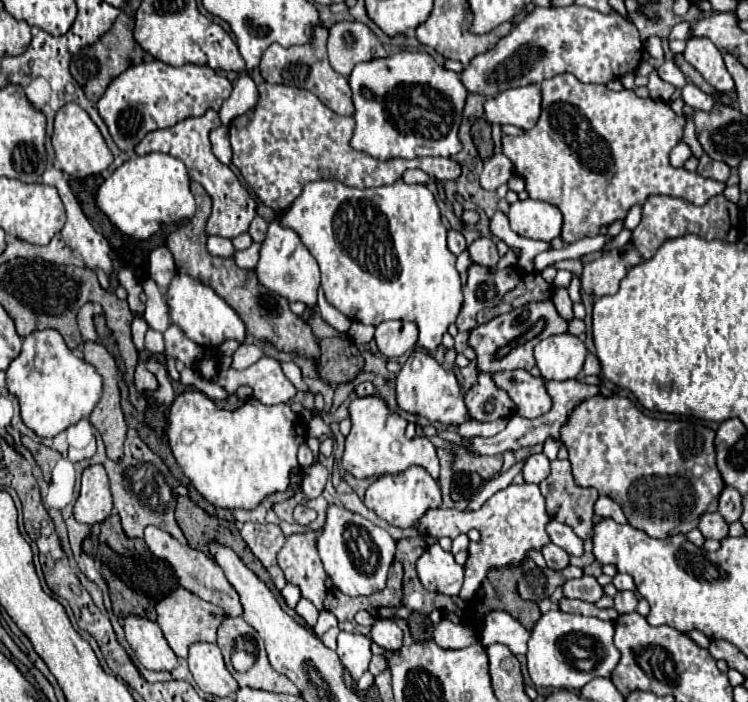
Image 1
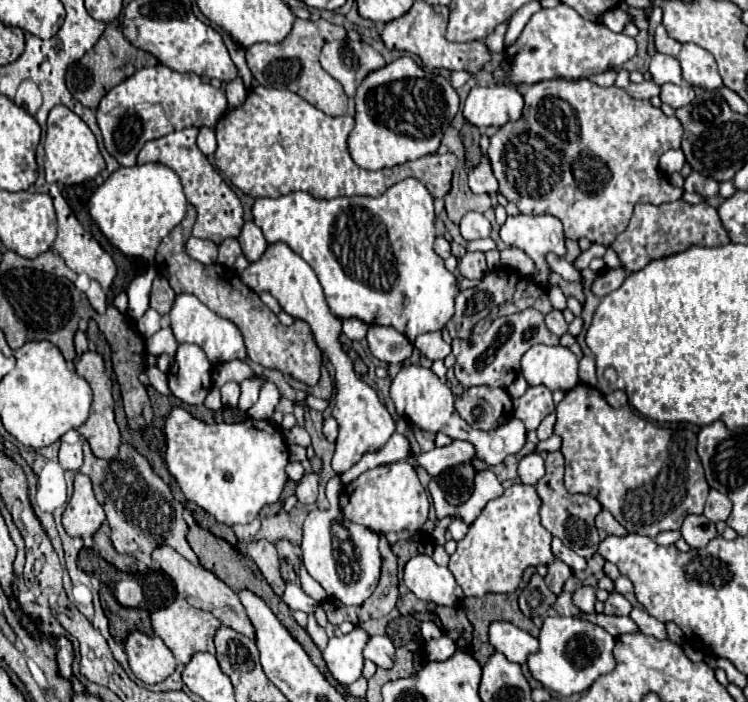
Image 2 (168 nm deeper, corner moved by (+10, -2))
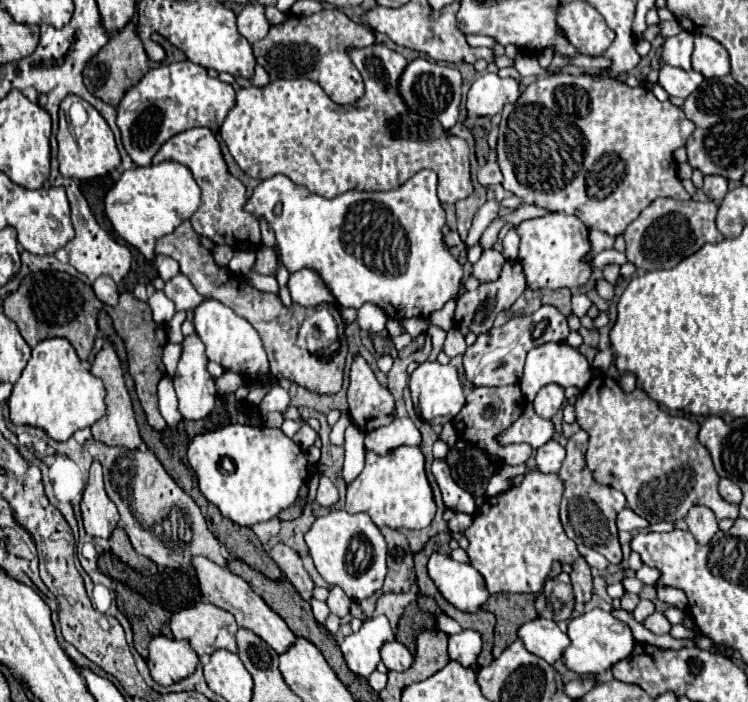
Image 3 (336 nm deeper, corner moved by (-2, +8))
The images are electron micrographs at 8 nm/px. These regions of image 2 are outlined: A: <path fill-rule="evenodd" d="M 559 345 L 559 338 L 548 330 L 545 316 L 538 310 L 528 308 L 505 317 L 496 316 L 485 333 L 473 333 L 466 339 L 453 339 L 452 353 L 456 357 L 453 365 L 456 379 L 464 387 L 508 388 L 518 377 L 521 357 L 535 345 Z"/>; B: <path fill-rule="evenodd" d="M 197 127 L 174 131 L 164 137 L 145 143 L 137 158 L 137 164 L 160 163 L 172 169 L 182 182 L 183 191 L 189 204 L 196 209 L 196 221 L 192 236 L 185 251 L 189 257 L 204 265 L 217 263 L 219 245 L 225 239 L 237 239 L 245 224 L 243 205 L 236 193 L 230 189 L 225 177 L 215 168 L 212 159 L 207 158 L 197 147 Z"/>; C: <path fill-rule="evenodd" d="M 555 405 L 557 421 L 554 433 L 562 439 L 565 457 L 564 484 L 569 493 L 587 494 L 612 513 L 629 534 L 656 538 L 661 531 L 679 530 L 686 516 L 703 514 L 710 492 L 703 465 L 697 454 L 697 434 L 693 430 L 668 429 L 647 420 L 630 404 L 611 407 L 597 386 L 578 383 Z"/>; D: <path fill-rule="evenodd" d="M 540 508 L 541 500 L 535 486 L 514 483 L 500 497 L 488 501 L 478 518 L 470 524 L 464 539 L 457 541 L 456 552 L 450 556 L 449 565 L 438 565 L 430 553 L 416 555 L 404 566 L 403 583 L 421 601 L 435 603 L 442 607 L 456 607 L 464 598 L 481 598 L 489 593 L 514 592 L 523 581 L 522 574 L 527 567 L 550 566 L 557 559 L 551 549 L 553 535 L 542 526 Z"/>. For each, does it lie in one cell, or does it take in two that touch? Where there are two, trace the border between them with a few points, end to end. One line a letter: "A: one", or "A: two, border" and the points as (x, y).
A: one
B: two, border (192, 236), (206, 238), (218, 246)
C: one
D: two, border (447, 566), (455, 582), (465, 597)

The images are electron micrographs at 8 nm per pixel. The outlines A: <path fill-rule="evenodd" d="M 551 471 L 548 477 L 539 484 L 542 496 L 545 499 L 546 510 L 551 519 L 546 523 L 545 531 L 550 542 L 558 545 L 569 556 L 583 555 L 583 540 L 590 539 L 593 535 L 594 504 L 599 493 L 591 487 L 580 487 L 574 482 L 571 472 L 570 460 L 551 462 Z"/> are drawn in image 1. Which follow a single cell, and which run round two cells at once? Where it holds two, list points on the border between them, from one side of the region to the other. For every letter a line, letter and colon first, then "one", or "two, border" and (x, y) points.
A: two, border (551, 518), (565, 522), (582, 540)

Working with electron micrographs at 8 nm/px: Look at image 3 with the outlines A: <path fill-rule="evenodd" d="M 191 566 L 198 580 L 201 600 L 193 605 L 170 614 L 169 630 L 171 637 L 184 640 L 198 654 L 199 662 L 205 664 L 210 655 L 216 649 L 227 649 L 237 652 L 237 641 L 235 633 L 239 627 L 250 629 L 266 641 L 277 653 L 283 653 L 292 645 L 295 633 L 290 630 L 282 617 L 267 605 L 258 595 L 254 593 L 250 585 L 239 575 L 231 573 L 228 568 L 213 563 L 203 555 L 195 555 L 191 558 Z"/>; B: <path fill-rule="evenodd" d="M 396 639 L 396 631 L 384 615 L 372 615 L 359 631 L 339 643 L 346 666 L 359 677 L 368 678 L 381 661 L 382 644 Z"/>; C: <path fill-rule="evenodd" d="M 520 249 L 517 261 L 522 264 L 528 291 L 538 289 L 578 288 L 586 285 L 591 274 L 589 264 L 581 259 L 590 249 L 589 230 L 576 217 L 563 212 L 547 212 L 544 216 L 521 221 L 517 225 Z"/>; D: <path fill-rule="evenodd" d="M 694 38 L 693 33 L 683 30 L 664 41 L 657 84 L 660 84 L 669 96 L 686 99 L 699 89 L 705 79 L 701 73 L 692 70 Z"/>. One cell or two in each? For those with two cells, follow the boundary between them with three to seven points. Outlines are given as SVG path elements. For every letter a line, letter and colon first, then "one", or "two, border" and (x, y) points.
A: two, border (202, 599), (227, 610), (239, 626)
B: one
C: one
D: two, border (662, 63), (677, 67), (691, 70)

